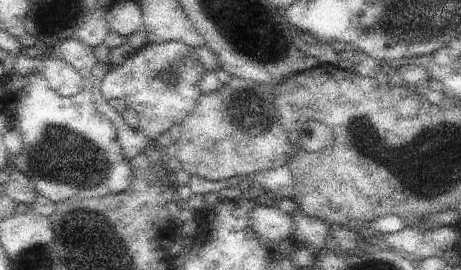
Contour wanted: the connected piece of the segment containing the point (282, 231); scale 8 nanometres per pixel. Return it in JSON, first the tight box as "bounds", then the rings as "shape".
{"bounds":[249,205,296,242],"shape":[[[257,205],[249,214],[252,228],[262,238],[273,242],[287,240],[296,234],[296,226],[292,216],[275,206]]]}

